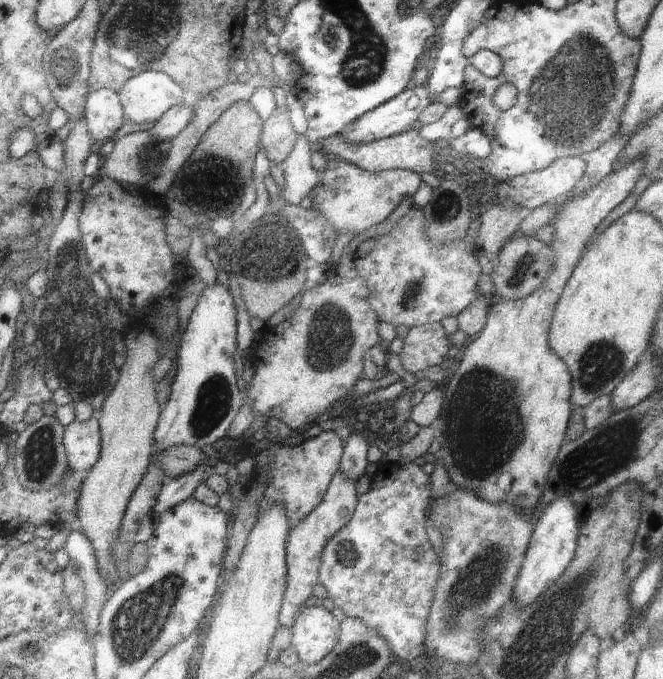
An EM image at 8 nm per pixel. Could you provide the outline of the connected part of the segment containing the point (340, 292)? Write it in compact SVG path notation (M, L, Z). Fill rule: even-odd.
M351 246L350 248L346 248L338 262L330 267L330 271L325 282L321 285L314 286L314 288L304 290L301 295L302 300L300 300L300 304L297 306L297 311L289 321L284 322L284 324L279 324L274 328L267 327L264 332L255 334L256 338L254 338L254 344L251 346L251 351L247 354L251 364L255 368L255 381L248 385L247 397L245 398L247 401L252 400L253 412L260 412L268 418L272 418L272 416L274 416L274 418L282 420L288 428L292 428L292 430L296 430L299 433L304 433L310 424L313 424L316 420L318 420L320 416L322 416L334 404L338 404L339 401L344 401L349 398L352 387L356 384L356 382L358 382L358 380L364 378L364 355L369 352L372 346L379 344L382 340L377 329L379 320L377 319L377 314L374 312L374 309L369 301L367 282L357 273L357 270L355 269L356 258L356 247Z

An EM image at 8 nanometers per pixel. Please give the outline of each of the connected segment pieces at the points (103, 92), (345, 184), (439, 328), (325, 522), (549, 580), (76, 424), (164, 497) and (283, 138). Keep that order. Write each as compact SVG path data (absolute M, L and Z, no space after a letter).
M101 88L87 96L84 119L92 144L101 141L101 147L115 138L116 131L126 122L119 93Z
M329 157L327 167L318 171L321 184L311 197L316 198L314 207L320 209L333 224L338 234L363 230L388 218L401 202L413 198L423 183L421 176L408 169L388 169L368 172L341 159Z
M441 323L412 327L403 339L400 358L403 370L422 372L428 366L438 366L451 358L453 347Z
M340 470L333 476L322 502L287 537L285 546L286 588L279 612L280 626L294 626L300 606L310 598L319 583L321 556L329 540L350 522L357 505L357 481L346 478Z
M567 497L555 500L543 510L534 526L524 560L513 586L512 600L516 601L519 607L530 606L550 588L557 578L560 578L562 572L566 570L566 566L575 558L579 530L576 506Z
M97 414L87 421L74 420L65 427L63 443L70 470L89 471L98 462L101 453L100 419Z
M196 468L191 473L180 475L173 479L166 479L166 486L160 489L160 500L156 504L156 514L162 514L174 508L177 504L190 498L196 487L202 482L202 469Z
M279 108L262 122L260 142L271 167L282 166L295 147L298 134L292 128L289 115L286 108Z

